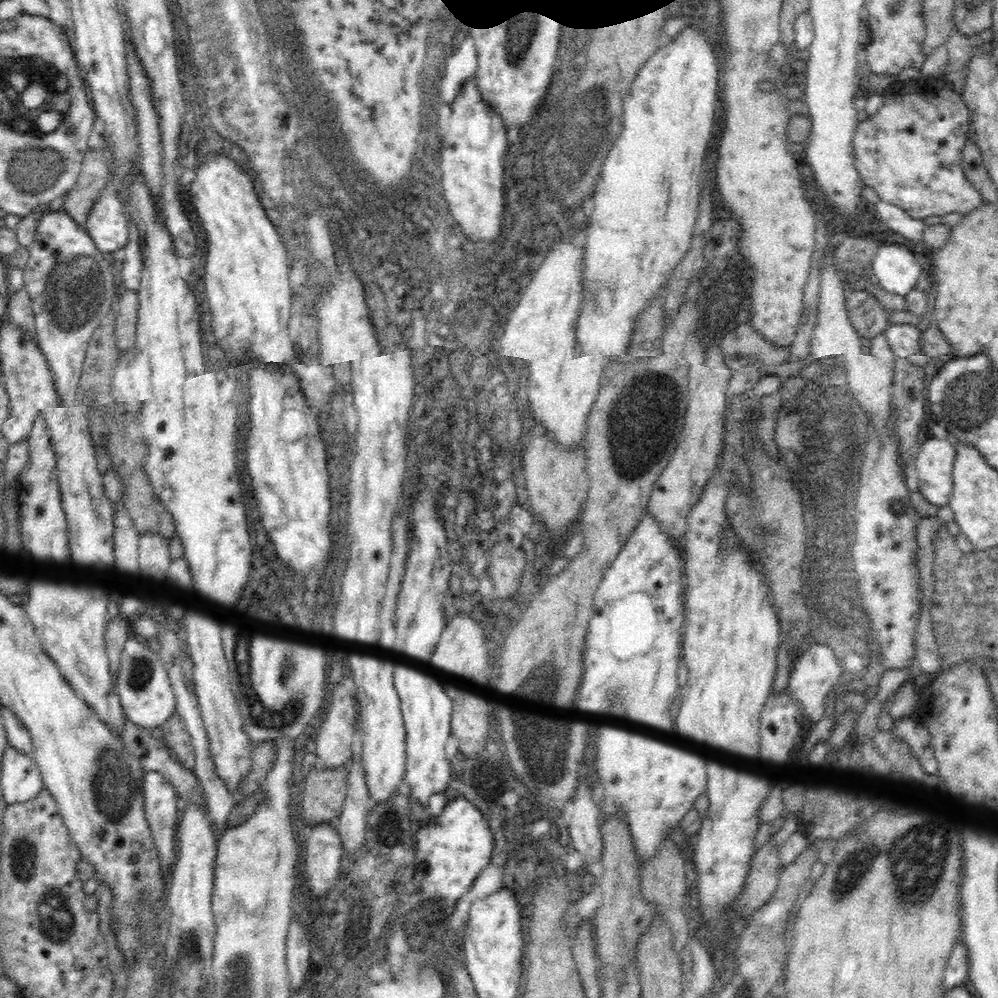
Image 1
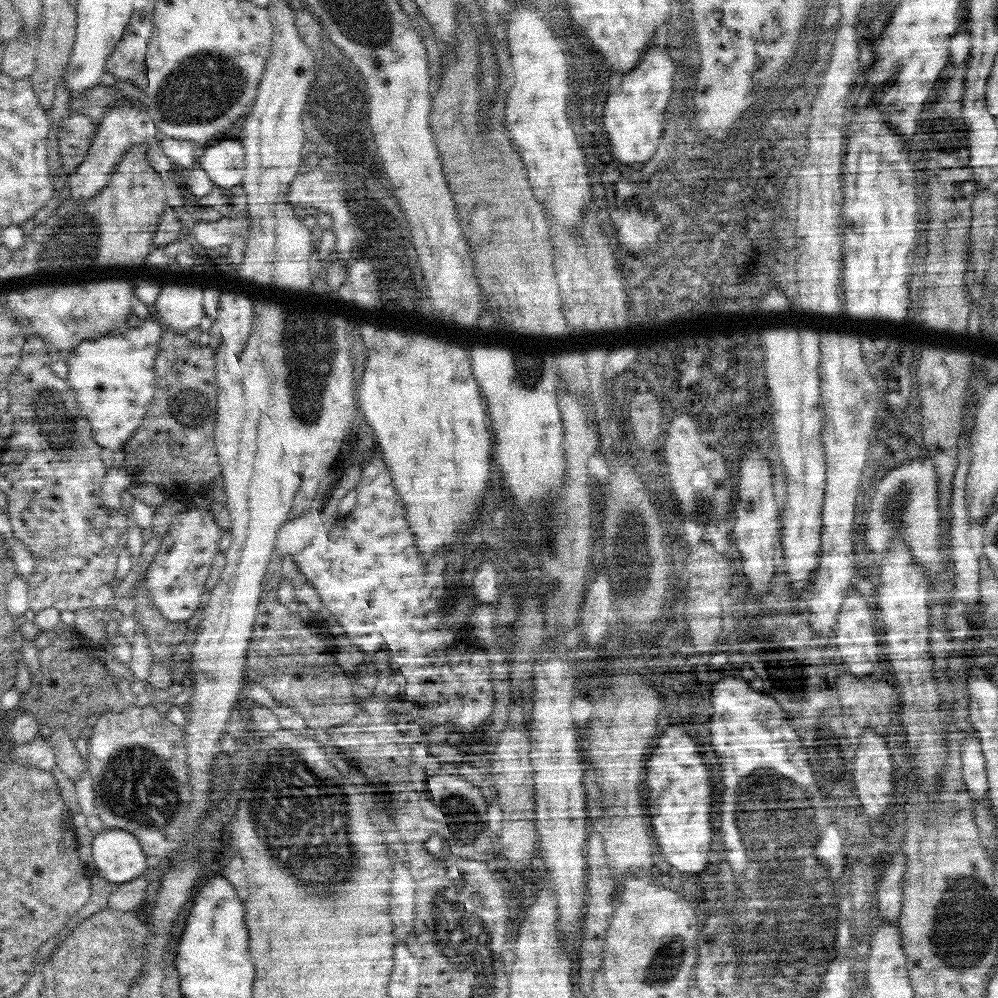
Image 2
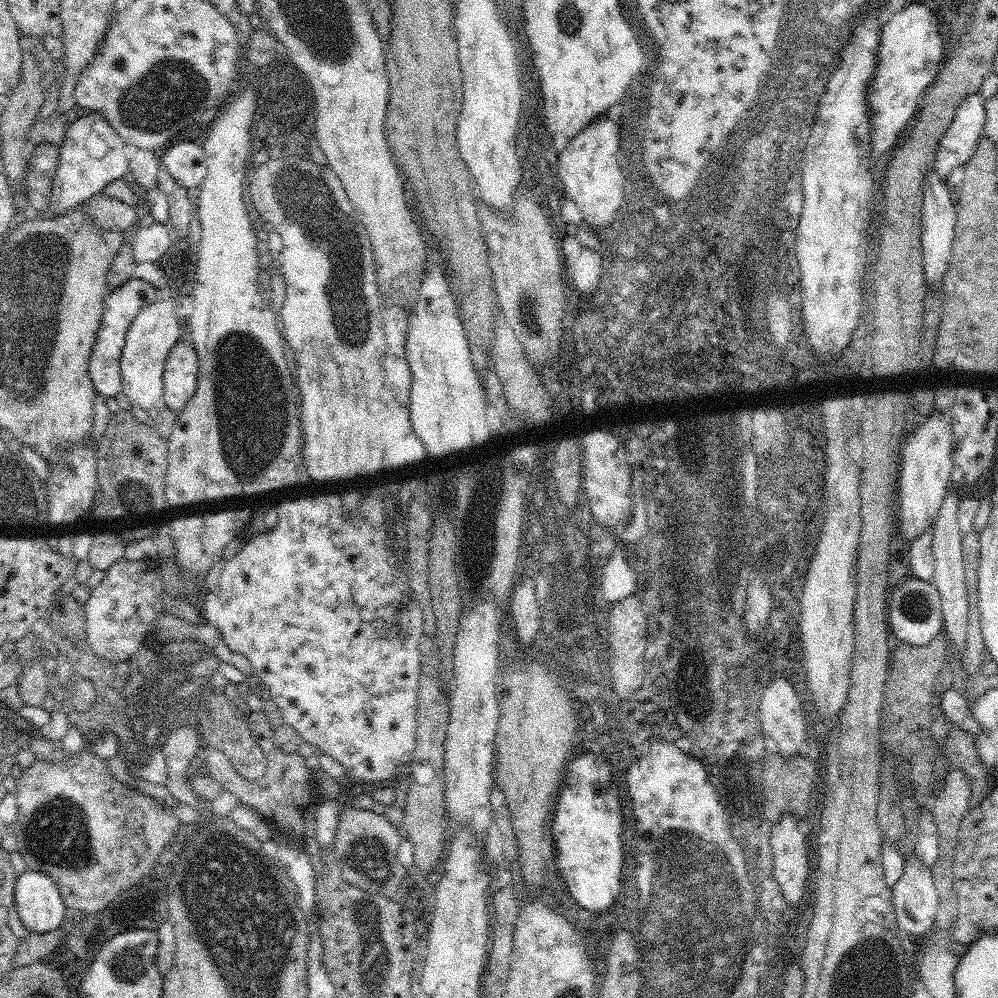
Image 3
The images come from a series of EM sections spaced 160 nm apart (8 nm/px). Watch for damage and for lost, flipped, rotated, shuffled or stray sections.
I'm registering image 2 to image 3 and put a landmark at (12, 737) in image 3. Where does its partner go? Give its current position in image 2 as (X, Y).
(81, 693)

